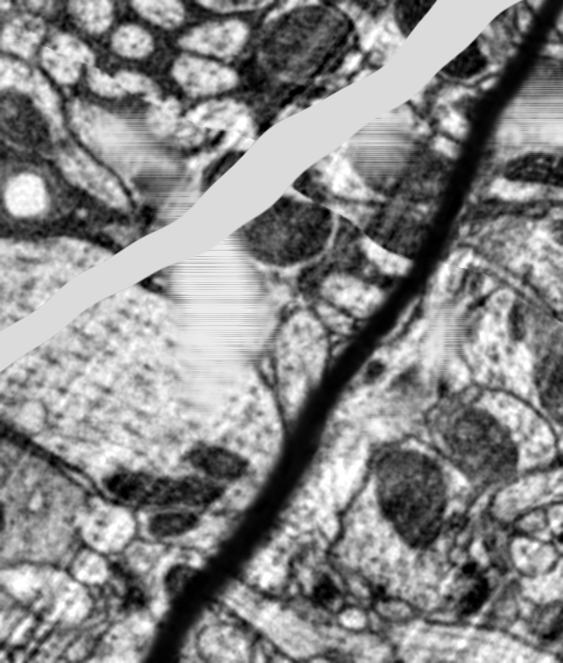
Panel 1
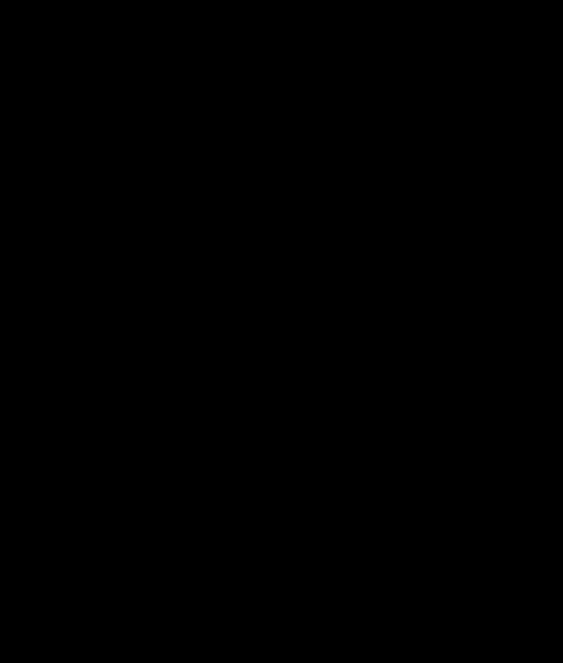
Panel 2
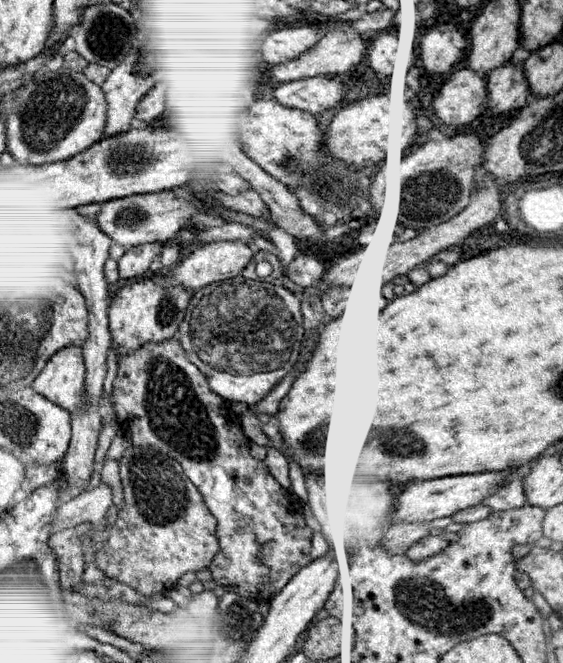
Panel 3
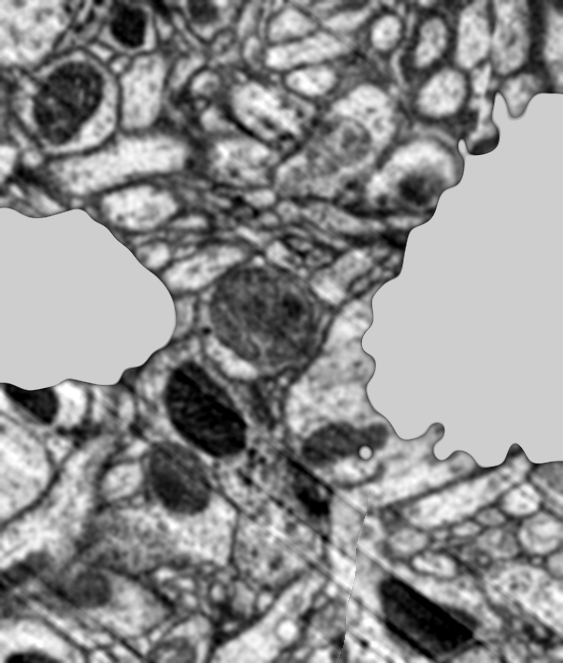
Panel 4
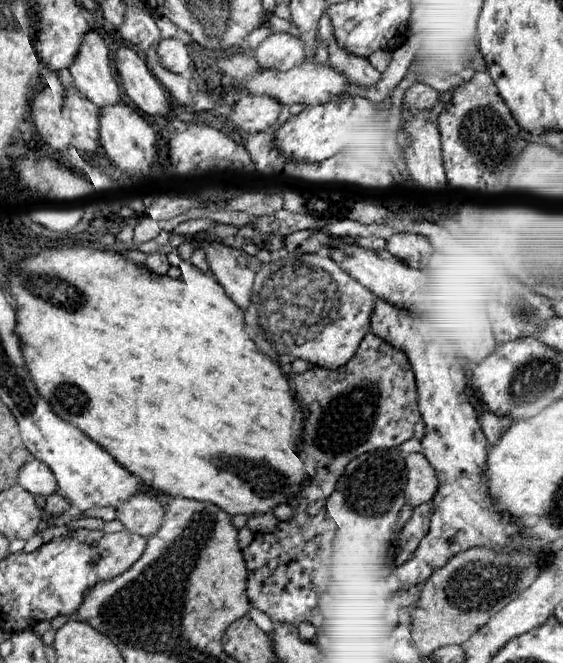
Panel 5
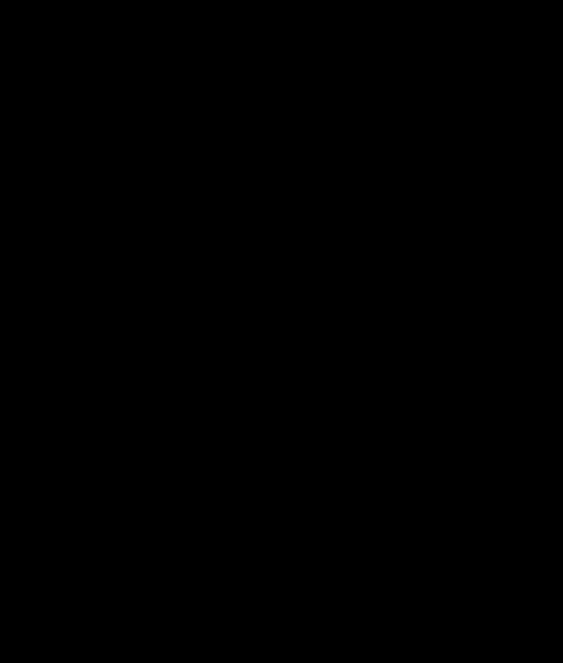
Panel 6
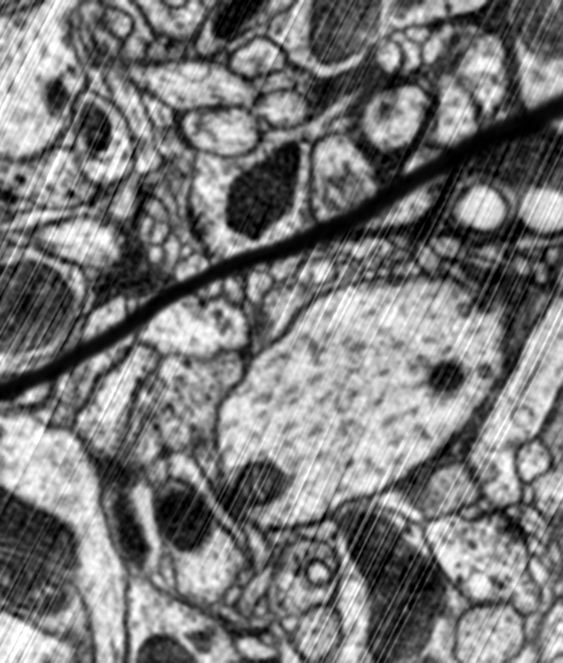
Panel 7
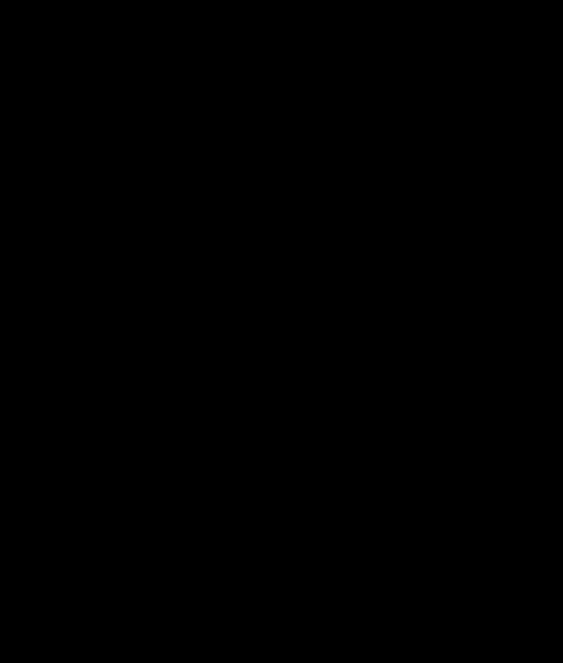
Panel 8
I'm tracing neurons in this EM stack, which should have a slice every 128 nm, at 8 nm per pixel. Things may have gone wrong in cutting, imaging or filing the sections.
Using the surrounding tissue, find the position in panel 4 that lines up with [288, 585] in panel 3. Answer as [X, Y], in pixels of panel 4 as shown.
[294, 568]

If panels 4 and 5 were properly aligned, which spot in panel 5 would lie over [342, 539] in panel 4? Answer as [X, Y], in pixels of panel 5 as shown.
[230, 556]

